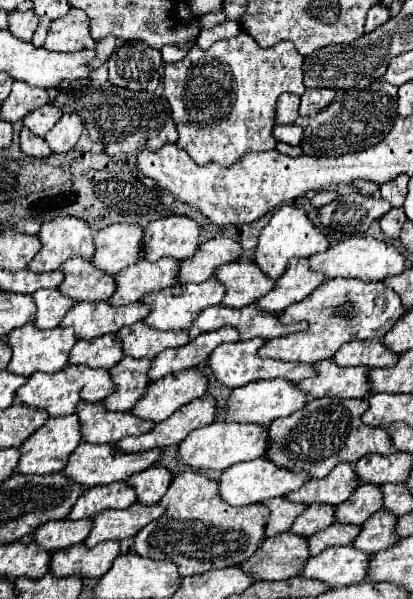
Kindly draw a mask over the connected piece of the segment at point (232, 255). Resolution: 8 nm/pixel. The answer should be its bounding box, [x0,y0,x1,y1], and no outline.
[180,238,242,282]

